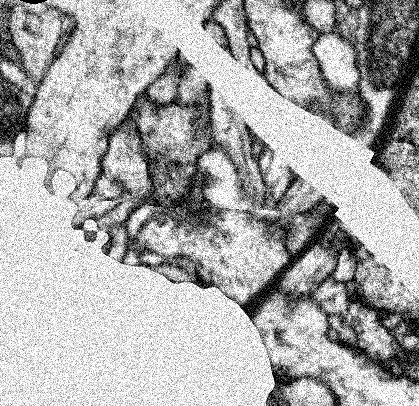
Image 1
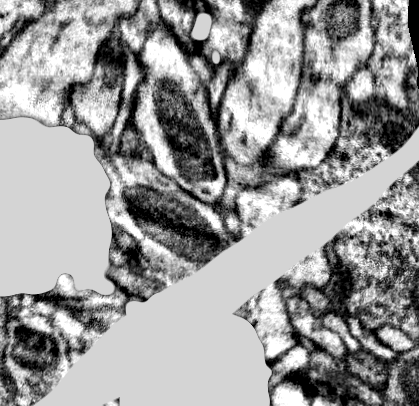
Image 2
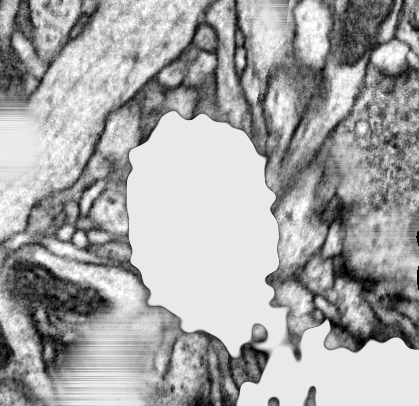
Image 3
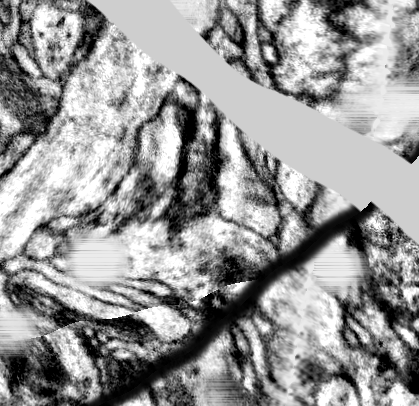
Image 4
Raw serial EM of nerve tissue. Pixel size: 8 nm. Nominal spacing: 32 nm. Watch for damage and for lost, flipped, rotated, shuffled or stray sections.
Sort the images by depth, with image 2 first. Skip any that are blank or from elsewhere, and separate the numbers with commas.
2, 4, 3, 1

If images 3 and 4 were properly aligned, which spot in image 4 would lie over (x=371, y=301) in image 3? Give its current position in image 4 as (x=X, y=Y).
(x=406, y=336)

